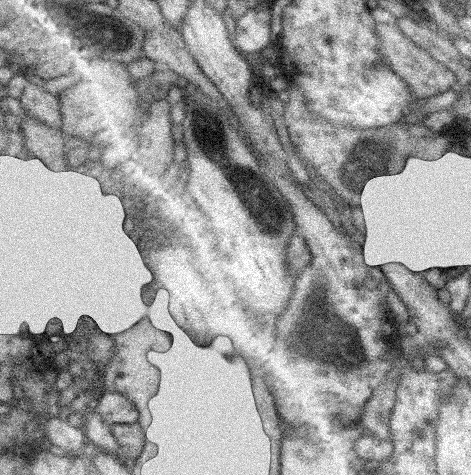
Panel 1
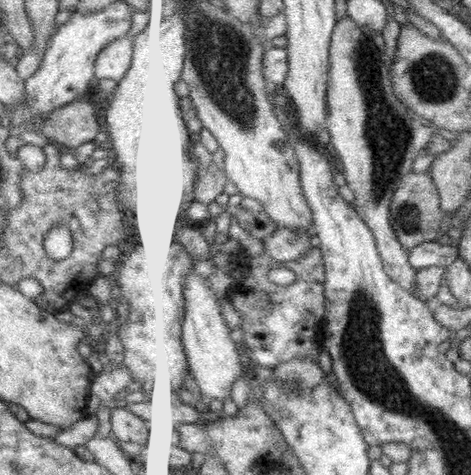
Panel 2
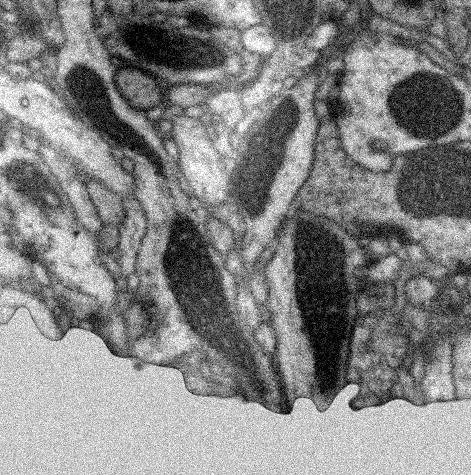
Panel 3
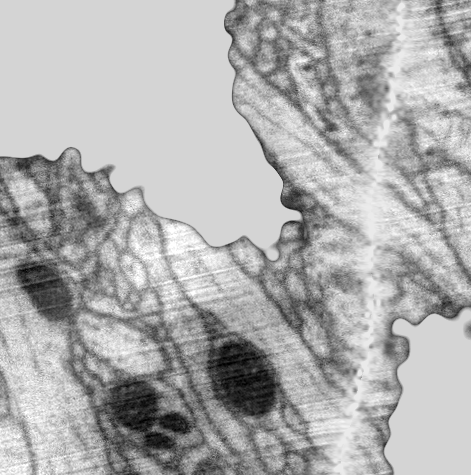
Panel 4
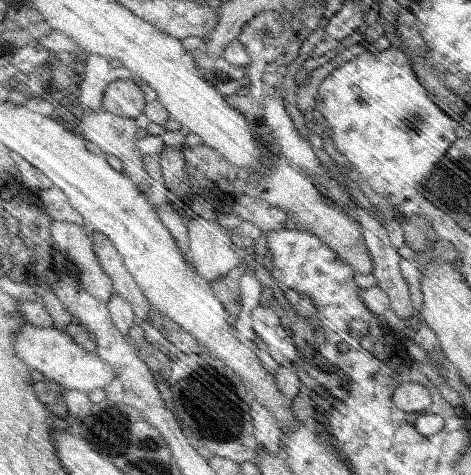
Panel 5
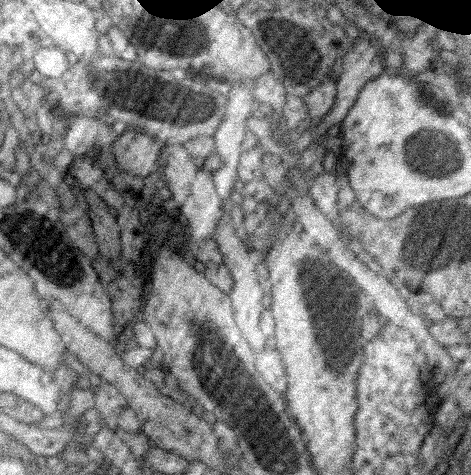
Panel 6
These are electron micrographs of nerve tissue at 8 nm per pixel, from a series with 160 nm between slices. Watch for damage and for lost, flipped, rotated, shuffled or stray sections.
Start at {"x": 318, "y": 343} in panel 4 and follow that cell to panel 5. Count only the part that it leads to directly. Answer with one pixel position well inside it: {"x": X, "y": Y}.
{"x": 268, "y": 325}

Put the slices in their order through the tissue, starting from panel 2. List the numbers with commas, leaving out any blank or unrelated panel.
2, 1, 6, 3, 5, 4

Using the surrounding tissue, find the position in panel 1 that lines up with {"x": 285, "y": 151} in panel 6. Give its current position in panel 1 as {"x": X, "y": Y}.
{"x": 226, "y": 79}

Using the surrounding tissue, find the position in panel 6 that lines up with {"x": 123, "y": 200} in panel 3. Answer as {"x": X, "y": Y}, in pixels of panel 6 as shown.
{"x": 133, "y": 260}

